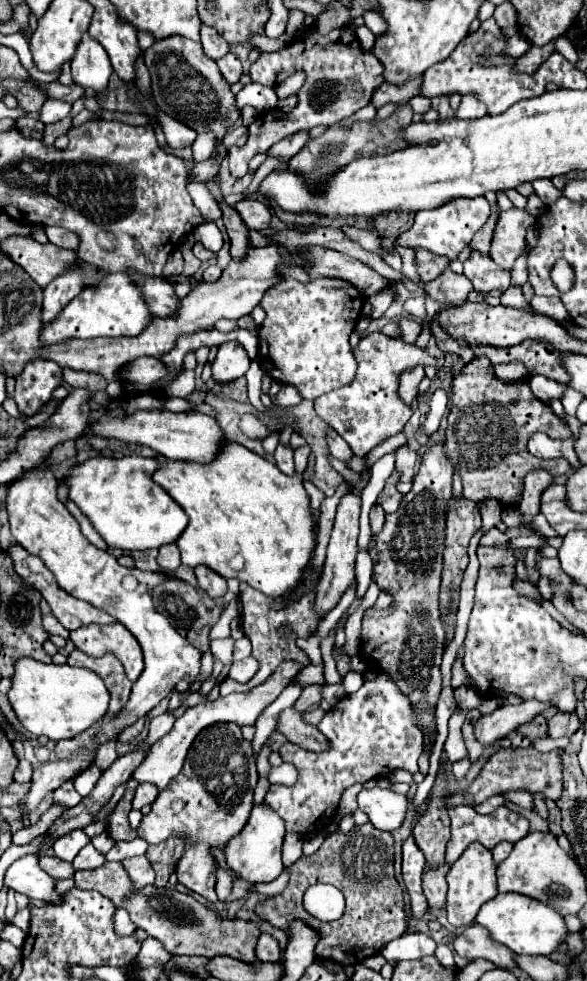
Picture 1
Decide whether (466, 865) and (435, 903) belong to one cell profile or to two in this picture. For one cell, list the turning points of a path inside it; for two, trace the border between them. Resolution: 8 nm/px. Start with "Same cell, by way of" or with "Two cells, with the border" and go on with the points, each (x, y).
Two cells, with the border (445, 910), (446, 893), (448, 890), (446, 875), (449, 871), (450, 865)

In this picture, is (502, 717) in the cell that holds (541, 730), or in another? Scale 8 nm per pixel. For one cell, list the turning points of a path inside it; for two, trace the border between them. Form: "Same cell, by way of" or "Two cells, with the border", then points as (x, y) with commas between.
Two cells, with the border (516, 730), (521, 724), (530, 722), (533, 718), (536, 718), (538, 715), (540, 715)

